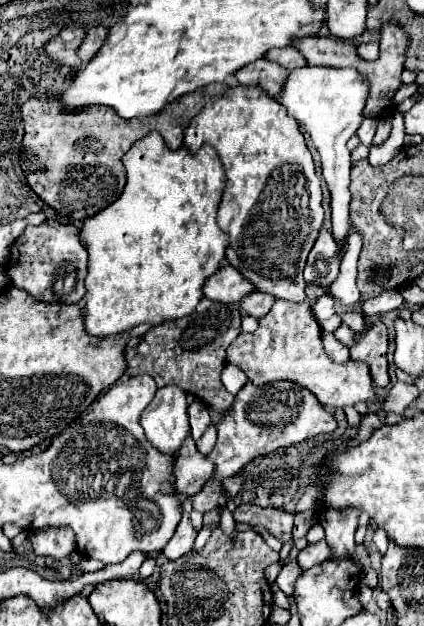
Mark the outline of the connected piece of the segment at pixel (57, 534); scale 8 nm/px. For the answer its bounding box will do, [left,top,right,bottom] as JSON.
[32,528,76,560]

